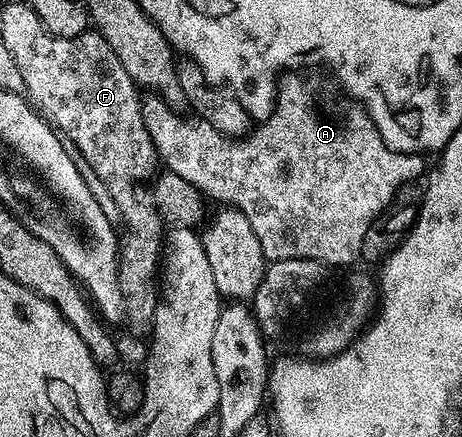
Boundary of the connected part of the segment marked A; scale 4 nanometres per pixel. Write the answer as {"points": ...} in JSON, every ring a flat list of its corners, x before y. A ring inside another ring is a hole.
{"points":[[288,71,279,78,278,88,274,93,274,108,268,117,268,122,261,129,253,128,247,135,229,135,218,131,210,123,201,121,195,115,179,117,177,110,169,105,159,95,148,95,141,100,142,117,146,123,146,129,150,131,150,139,156,148,157,158,162,162,163,168,176,175,180,175,190,184,200,189,205,198,220,201,216,203,227,203,233,209,240,209,246,219,250,219,250,227,254,235,258,235,258,243,262,243,262,251,269,262,281,261,282,259,310,259,311,261,322,261,325,266,348,265,352,260,360,257,362,239,366,239,366,227,374,223,376,216,392,202,396,192,406,184,415,182,420,172,423,174,425,158,419,153,400,153,397,149,384,142,375,121,370,119,367,108,359,100,353,99,343,92,338,91,335,80,323,77,320,73,300,73,304,71]]}

